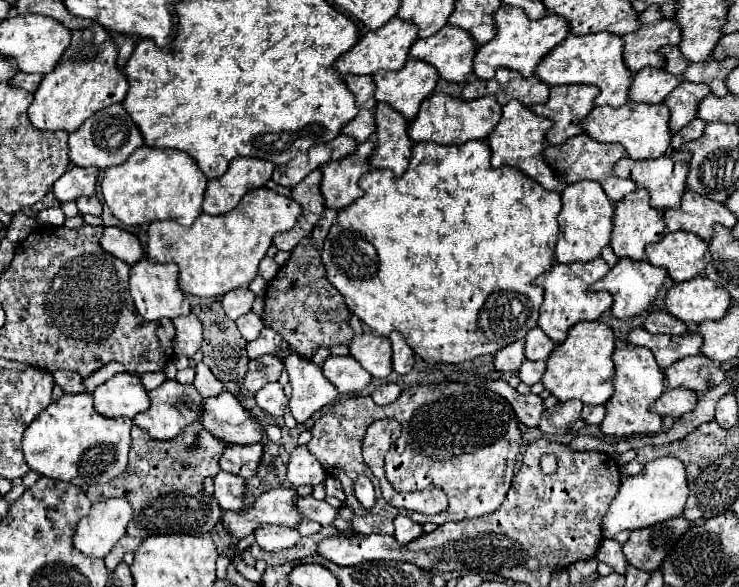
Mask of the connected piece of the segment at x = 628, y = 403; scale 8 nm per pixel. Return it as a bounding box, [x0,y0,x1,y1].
[600,344,664,438]

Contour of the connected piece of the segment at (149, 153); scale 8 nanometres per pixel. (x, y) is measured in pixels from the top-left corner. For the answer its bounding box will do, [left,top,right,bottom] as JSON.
[100,146,206,226]

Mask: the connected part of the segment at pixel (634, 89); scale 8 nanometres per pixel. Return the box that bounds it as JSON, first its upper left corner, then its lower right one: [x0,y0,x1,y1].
[630,68,680,104]

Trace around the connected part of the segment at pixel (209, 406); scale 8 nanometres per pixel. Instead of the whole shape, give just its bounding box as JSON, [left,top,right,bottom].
[202,392,264,444]

